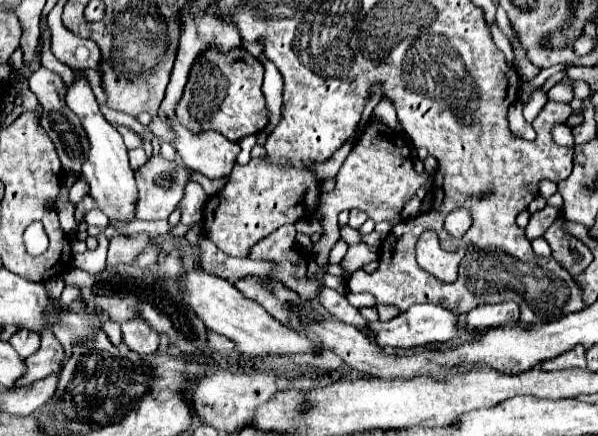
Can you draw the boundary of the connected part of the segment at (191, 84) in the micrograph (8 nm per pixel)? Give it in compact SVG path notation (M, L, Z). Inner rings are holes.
M216 47L206 49L190 69L184 95L176 105L176 119L192 133L218 131L230 141L260 133L268 123L268 111L260 91L262 75L262 63L242 47L230 49L228 53L220 53Z

